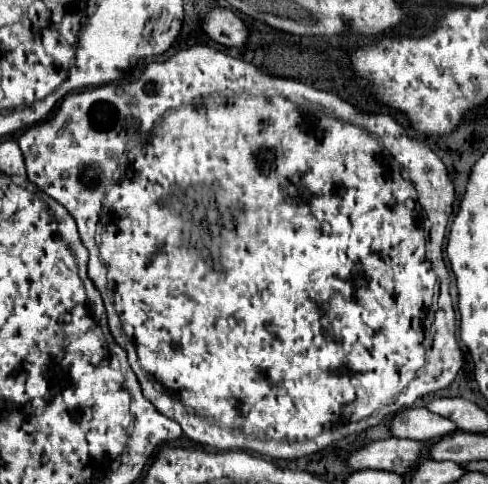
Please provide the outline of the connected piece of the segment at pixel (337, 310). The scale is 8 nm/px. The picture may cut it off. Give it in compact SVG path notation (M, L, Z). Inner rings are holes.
M193 45L193 47L189 47L189 49L183 49L183 51L179 51L179 53L175 53L175 55L173 55L173 57L169 57L169 59L167 59L167 61L153 61L153 63L149 63L149 65L147 65L147 67L145 67L145 69L143 69L143 73L141 73L141 75L139 75L139 77L137 77L137 79L131 79L131 81L121 81L121 83L111 83L111 85L101 85L101 87L95 87L95 89L87 89L87 91L81 91L81 93L75 93L75 95L67 95L67 97L65 97L65 99L63 99L63 103L61 103L61 107L59 107L59 109L57 109L57 113L55 113L55 115L53 115L53 119L47 119L47 121L43 121L43 123L39 123L39 125L35 125L35 127L31 127L31 129L27 129L27 131L25 131L25 133L23 133L23 135L21 135L21 137L19 137L19 147L21 147L21 151L23 151L23 157L25 157L25 165L27 165L27 175L29 175L29 179L31 179L31 181L33 181L33 183L35 183L35 185L37 185L37 187L39 187L39 189L41 189L41 191L45 191L45 193L47 193L47 195L49 195L49 197L53 197L53 199L55 199L55 201L59 201L59 203L61 203L61 205L63 205L63 207L65 207L65 209L67 209L67 211L69 211L69 213L71 213L71 215L73 215L73 219L75 219L75 221L77 221L77 227L79 227L79 235L81 235L81 241L83 241L83 245L85 245L85 247L87 247L87 249L89 249L89 277L91 277L91 281L93 281L93 283L95 283L95 285L97 285L97 289L99 289L99 291L101 291L101 297L103 297L103 301L105 301L105 309L107 309L107 317L109 317L109 327L111 327L111 333L113 333L113 337L115 337L115 341L117 341L117 343L119 343L119 345L121 345L121 347L125 347L125 351L127 351L127 355L129 355L129 363L131 363L131 369L133 369L133 371L135 371L135 375L137 375L137 379L139 379L139 383L141 383L141 387L143 387L143 395L145 395L145 397L147 397L147 399L149 399L149 401L151 401L151 403L153 403L153 405L155 405L155 409L157 409L157 411L159 411L159 413L163 413L163 415L165 415L165 417L169 417L169 419L173 419L173 421L177 421L177 423L179 423L179 425L181 425L181 429L183 429L183 433L185 433L185 435L187 435L187 437L189 437L189 439L193 439L193 441L197 441L197 443L203 443L203 445L209 445L209 447L215 447L215 449L221 449L221 451L229 451L229 449L239 449L239 450L241 450L241 451L249 451L249 452L253 452L253 453L259 453L259 455L265 455L265 457L271 457L271 459L297 459L297 457L304 457L304 456L307 456L307 455L311 455L311 453L315 453L315 451L321 451L321 449L323 449L323 447L327 447L327 445L331 445L331 443L335 443L335 441L339 441L339 439L343 439L343 437L347 437L347 435L353 435L353 433L359 433L359 431L365 431L365 429L367 429L367 427L373 427L373 425L377 425L377 423L379 423L379 421L381 421L381 419L383 419L383 417L385 417L385 415L389 415L389 413L395 413L395 411L399 411L399 409L405 409L405 407L411 407L411 405L413 405L413 403L415 403L415 401L417 401L417 399L419 399L419 397L423 397L423 395L429 395L429 393L435 393L435 391L439 391L439 389L445 389L445 387L447 387L447 385L449 385L449 383L451 383L451 381L453 381L453 379L455 379L455 375L457 375L457 371L459 371L459 369L461 369L461 365L463 365L463 353L461 353L461 349L459 349L459 345L457 345L457 339L455 339L455 311L453 311L453 303L451 303L451 295L450 295L450 293L449 293L449 283L451 283L451 275L449 275L449 271L447 271L447 267L445 267L445 261L443 261L443 243L445 243L445 229L447 229L447 221L449 221L449 217L451 217L451 213L453 213L453 201L455 201L455 189L453 189L453 181L451 181L451 179L449 179L449 175L447 175L447 169L445 169L445 165L443 165L443 161L441 161L441 159L439 159L439 157L437 157L437 155L435 155L435 153L433 153L433 151L431 151L431 149L429 149L429 145L427 145L427 143L425 143L425 141L419 141L419 139L411 139L411 137L407 137L407 135L405 135L405 129L403 129L403 127L401 127L401 125L399 125L399 123L397 123L397 121L395 121L395 119L393 119L393 117L391 117L391 115L381 115L381 113L377 113L377 115L365 115L365 113L361 113L361 111L359 111L359 109L355 109L355 107L351 107L351 105L349 105L349 103L347 103L347 101L343 101L343 99L339 99L339 97L337 97L337 95L333 95L333 93L325 93L325 91L319 91L319 90L318 90L318 89L313 89L313 87L309 87L309 89L307 89L307 91L305 91L305 89L307 89L307 85L303 85L303 83L299 83L299 81L293 81L293 79L287 79L287 78L282 78L282 77L273 77L273 76L271 76L271 75L263 75L263 73L259 73L259 71L257 71L257 69L255 69L255 65L251 65L251 63L247 63L247 62L246 62L246 61L243 61L243 60L242 60L242 59L239 59L239 58L235 58L235 57L232 57L232 56L231 56L231 55L228 55L228 54L227 54L227 53L221 53L221 51L217 51L217 49L213 49L213 47L207 47L207 45ZM367 131L369 131L369 133L371 133L371 135L373 135L373 137L377 137L377 139L381 139L381 143L383 143L383 145L385 145L385 149L387 149L387 151L389 151L389 153L393 153L393 157L395 157L395 161L397 161L397 163L399 163L399 165L401 165L401 167L403 167L403 169L409 169L409 171L403 171L403 173L405 173L405 177L407 177L407 179L409 179L409 181L407 181L407 179L403 179L403 177L401 177L401 173L399 173L399 167L397 167L397 163L395 163L395 161L393 161L393 159L391 159L391 157L389 157L389 155L387 155L387 153L385 153L385 151L383 151L383 147L381 147L381 143L379 143L379 141L377 141L377 139L373 139L373 137L371 137L371 135L369 135L369 133L367 133ZM203 195L221 195L221 203L219 203L219 205L221 205L221 219L219 219L219 221L217 221L217 203L215 203L215 201L205 201L205 203L203 203L203 201L201 201L201 199L203 199ZM426 215L427 215L427 225L429 225L429 239L427 239L427 257L425 257L425 253L426 253L426 231L425 231L425 223L426 223L426 222L425 222L425 220L426 220ZM435 275L437 275L437 279L439 279L439 291L437 291L437 303L435 303L435 307L433 307L433 293L435 293L435 289L433 289L433 287L435 287L435 281L437 281L437 279L435 279Z

